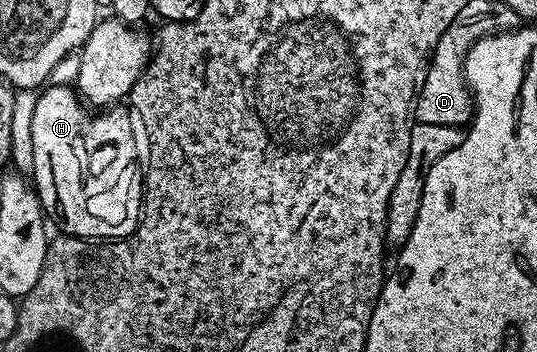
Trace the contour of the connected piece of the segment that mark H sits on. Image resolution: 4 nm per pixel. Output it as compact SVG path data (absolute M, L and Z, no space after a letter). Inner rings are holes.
M50 85L37 96L31 127L35 161L32 186L38 193L38 200L42 202L43 212L51 220L54 218L58 222L57 230L63 235L75 235L78 239L113 241L126 238L138 228L142 214L144 179L140 174L140 163L138 167L134 160L138 155L138 143L134 140L135 120L129 110L126 112L121 111L122 109L121 106L114 105L91 113L77 90L70 85Z

